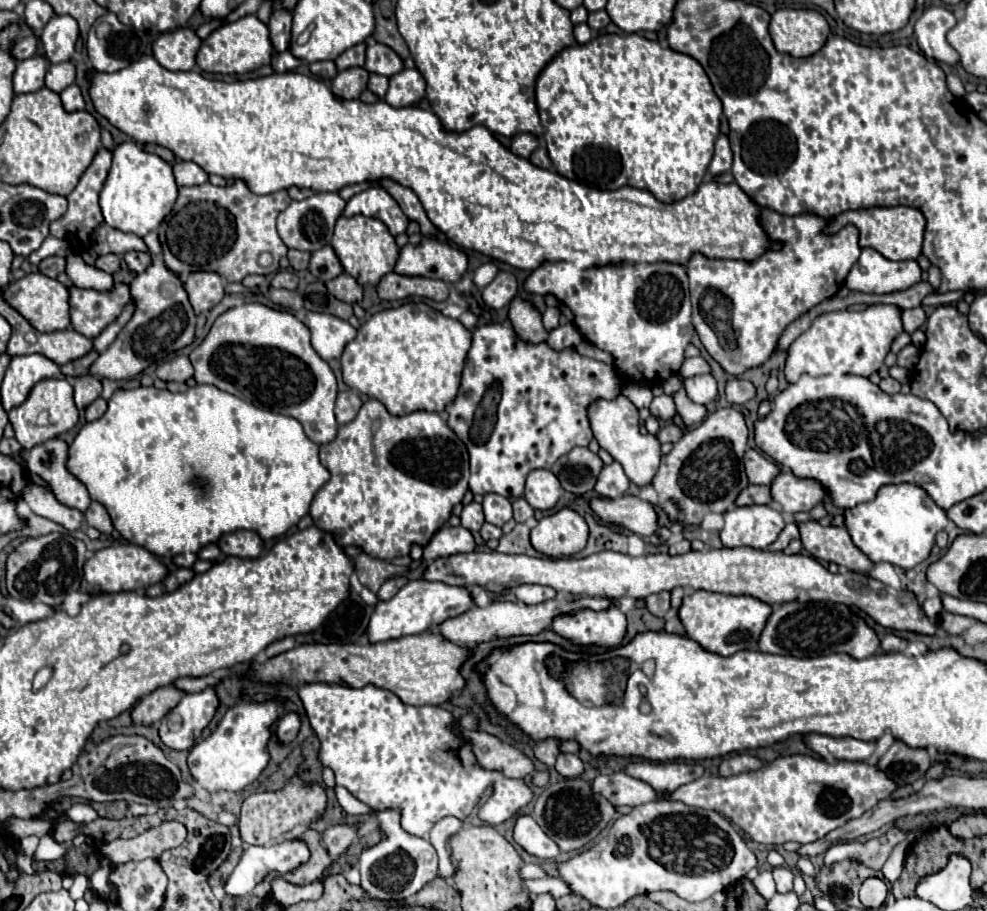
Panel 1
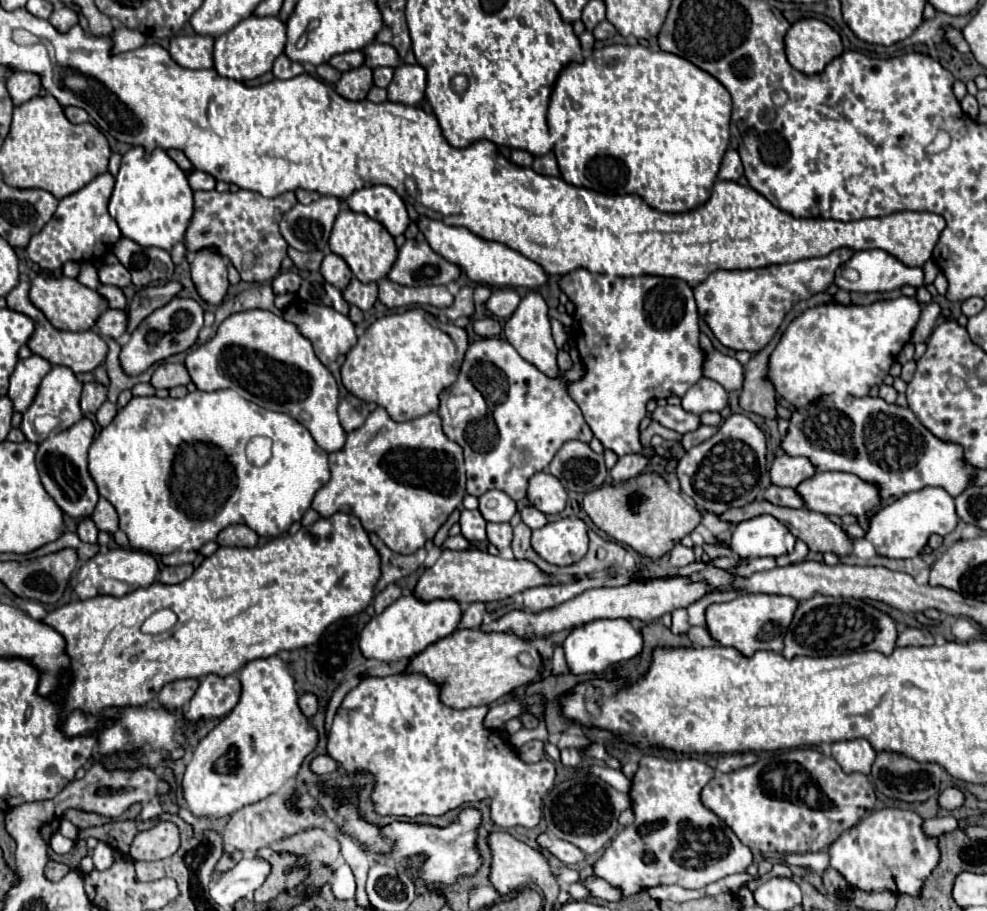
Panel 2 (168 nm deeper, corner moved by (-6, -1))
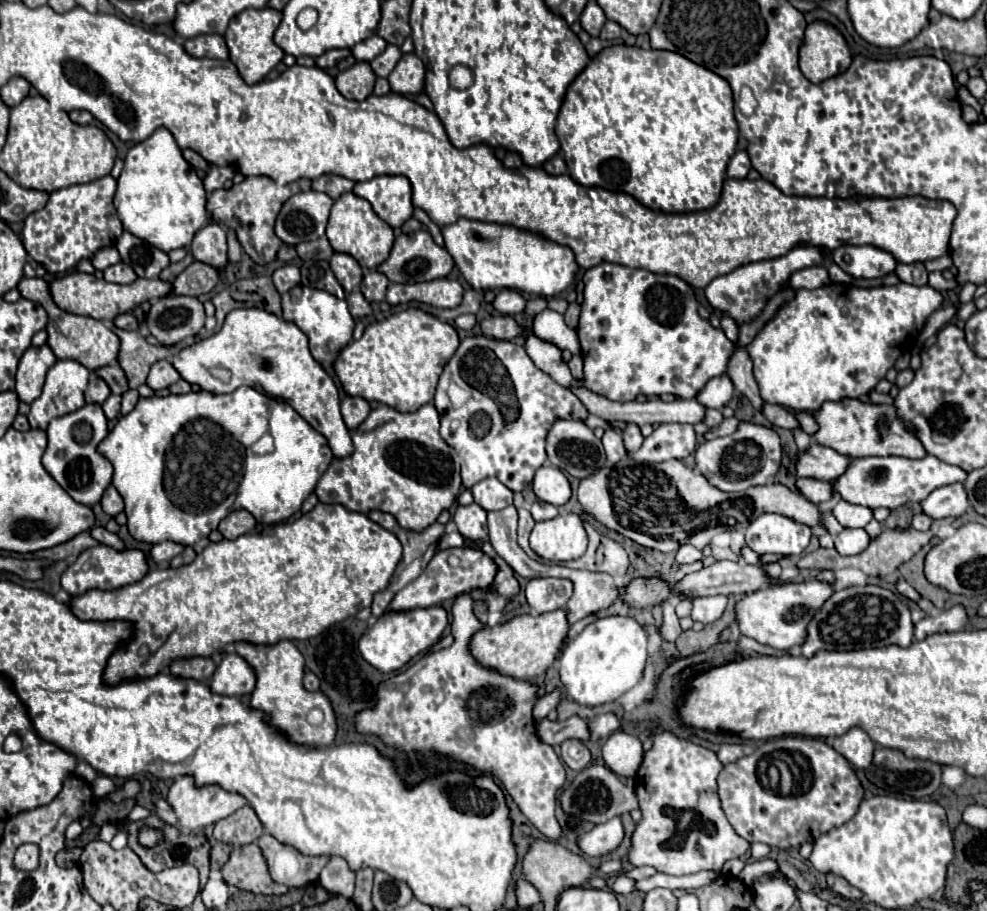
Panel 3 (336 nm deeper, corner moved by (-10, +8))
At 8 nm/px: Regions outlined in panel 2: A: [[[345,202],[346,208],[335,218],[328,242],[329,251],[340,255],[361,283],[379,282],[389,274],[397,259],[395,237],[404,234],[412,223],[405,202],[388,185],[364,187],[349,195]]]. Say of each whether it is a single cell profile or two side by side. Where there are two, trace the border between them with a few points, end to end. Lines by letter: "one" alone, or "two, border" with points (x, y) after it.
A: two, border (345, 208), (355, 212), (362, 212), (374, 218), (394, 238)

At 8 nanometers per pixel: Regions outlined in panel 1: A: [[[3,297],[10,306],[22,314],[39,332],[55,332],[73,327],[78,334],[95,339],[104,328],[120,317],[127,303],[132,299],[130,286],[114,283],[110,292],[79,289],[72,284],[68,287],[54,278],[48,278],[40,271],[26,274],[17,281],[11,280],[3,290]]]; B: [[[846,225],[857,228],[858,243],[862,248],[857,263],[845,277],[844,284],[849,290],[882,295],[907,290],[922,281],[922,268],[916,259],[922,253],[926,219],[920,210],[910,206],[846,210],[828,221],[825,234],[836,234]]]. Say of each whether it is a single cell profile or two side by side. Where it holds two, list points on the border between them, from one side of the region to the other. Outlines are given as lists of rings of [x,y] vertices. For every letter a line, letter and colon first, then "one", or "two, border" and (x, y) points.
A: two, border (69, 286), (69, 317), (72, 326)
B: two, border (862, 249), (864, 247), (872, 247), (883, 256), (893, 260), (915, 260)

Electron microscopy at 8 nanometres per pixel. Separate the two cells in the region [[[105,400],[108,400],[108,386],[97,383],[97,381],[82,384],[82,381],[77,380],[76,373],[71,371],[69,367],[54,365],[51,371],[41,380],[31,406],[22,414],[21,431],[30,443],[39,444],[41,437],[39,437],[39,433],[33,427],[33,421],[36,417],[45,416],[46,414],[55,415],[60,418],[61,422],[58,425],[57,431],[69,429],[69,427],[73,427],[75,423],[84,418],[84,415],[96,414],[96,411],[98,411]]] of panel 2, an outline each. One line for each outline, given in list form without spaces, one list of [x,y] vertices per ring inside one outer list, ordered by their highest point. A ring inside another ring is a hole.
[[[64,365],[52,366],[51,371],[41,380],[34,401],[31,402],[31,406],[22,414],[23,418],[20,428],[26,440],[36,444],[39,444],[39,441],[41,441],[39,433],[37,433],[35,427],[33,427],[33,421],[38,416],[52,414],[59,417],[61,423],[58,425],[57,431],[69,429],[69,427],[73,427],[75,423],[78,423],[80,419],[84,418],[80,407],[82,388],[82,381],[77,380],[76,373],[71,371],[69,367],[65,367]]]
[[[97,381],[83,384],[80,407],[84,415],[96,414],[105,400],[108,400],[108,386]]]

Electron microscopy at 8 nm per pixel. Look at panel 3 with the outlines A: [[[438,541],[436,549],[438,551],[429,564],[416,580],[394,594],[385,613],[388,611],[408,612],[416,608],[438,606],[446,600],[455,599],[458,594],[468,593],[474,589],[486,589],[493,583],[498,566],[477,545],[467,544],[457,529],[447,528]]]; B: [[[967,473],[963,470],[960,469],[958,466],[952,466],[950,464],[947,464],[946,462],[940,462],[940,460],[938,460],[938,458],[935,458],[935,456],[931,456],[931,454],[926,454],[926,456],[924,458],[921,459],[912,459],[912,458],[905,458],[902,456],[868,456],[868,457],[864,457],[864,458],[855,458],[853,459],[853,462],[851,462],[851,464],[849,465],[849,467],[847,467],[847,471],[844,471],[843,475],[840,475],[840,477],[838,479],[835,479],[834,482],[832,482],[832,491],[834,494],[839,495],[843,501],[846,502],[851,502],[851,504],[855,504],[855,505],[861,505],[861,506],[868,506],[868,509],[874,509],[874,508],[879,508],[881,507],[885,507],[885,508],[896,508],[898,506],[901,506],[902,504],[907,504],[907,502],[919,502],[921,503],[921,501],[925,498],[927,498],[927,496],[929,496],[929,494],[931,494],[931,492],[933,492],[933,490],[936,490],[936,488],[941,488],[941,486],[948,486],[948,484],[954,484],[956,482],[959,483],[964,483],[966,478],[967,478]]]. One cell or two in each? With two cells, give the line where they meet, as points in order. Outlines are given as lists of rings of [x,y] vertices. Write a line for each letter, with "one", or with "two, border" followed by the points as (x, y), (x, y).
A: two, border (466, 544), (452, 547), (438, 551)
B: one

